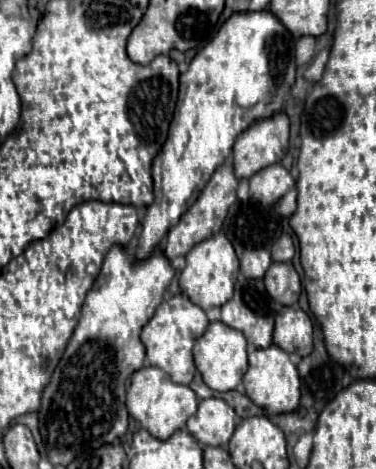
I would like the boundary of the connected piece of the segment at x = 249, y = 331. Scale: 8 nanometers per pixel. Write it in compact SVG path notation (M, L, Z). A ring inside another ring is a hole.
M239 275L235 295L221 307L221 321L233 329L239 329L247 343L267 347L273 339L273 319L275 303L267 295L263 279L247 281Z

